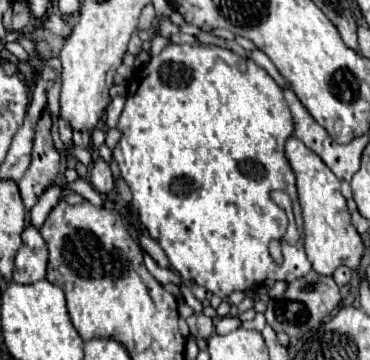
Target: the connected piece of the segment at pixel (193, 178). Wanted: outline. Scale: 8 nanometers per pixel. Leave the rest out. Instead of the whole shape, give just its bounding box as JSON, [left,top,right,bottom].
[112,45,310,299]

